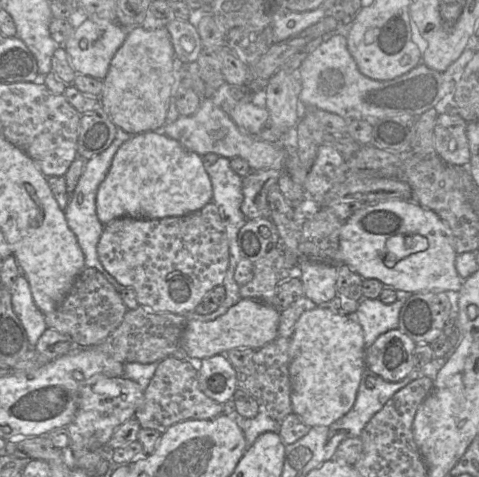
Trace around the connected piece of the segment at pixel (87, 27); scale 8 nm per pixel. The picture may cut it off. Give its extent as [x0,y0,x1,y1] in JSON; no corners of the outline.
[64,17,129,80]

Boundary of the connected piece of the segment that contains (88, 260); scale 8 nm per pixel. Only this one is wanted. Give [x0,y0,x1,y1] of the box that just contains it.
[64,128,136,292]

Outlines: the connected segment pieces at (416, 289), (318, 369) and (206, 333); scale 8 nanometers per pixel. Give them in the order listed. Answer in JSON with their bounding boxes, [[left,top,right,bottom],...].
[[340,199,463,294],[288,306,366,428],[180,298,280,360]]

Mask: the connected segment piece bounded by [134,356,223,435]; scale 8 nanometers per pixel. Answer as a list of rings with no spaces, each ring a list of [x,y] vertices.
[[[173,356],[158,362],[155,373],[143,393],[143,404],[134,417],[141,428],[154,429],[160,432],[160,435],[178,422],[208,420],[223,414],[223,404],[212,400],[200,389],[195,367]]]

